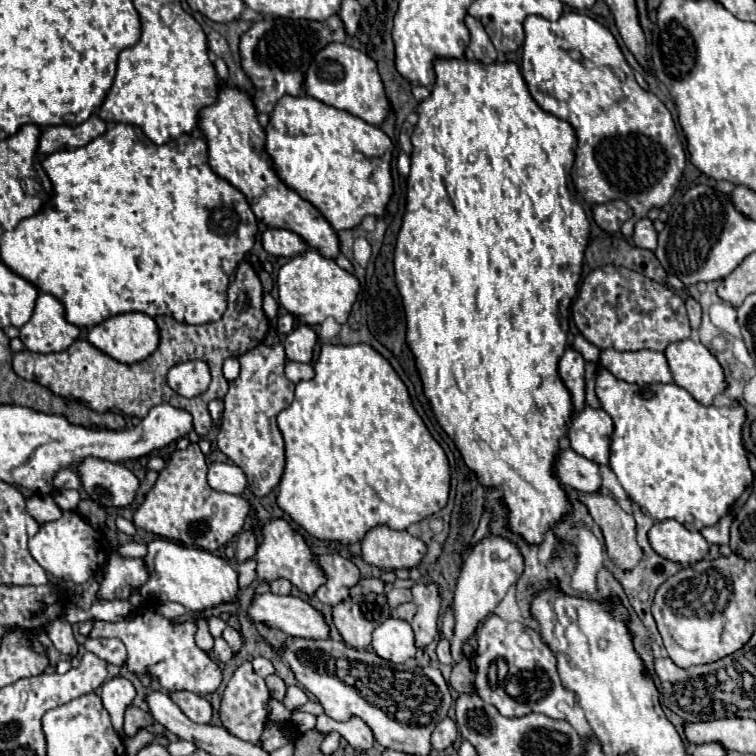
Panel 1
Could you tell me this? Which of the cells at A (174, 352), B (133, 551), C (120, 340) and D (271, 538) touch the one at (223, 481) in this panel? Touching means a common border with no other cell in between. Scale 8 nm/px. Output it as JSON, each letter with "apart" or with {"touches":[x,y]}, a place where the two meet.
{"A":"apart","B":"apart","C":"apart","D":"apart"}

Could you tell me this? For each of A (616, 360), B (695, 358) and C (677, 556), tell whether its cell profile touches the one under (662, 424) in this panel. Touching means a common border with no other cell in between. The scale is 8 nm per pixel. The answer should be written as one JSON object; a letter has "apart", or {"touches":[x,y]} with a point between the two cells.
{"A":{"touches":[632,382]},"B":{"touches":[691,395]},"C":{"touches":[678,523]}}

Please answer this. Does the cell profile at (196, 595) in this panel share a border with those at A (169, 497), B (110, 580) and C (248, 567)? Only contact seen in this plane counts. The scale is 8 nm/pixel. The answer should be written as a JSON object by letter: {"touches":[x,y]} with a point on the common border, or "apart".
{"A":{"touches":[188,547]},"B":{"touches":[148,573]},"C":{"touches":[238,575]}}

